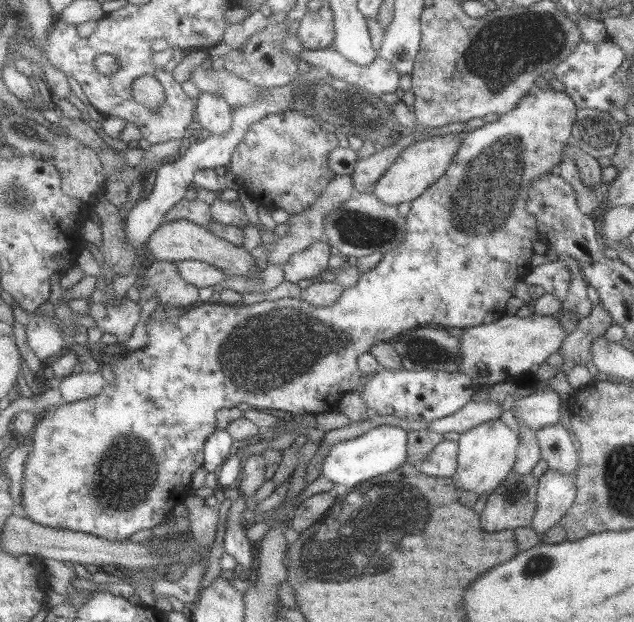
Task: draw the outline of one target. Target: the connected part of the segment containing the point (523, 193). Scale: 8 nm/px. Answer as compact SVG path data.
M533 85L533 89L529 90L521 101L517 102L515 109L508 111L506 114L501 115L497 121L495 122L487 122L483 127L479 127L479 129L475 129L474 131L469 131L467 135L465 135L465 139L463 143L460 143L459 150L455 154L453 161L449 164L447 171L435 182L433 185L430 185L417 199L413 199L411 209L409 210L408 216L406 217L407 223L407 234L405 234L404 242L399 244L397 247L386 251L382 257L382 260L375 266L375 268L367 271L366 273L362 273L361 278L357 281L356 285L352 287L345 288L343 290L343 295L339 296L337 302L331 304L329 306L317 306L309 301L305 301L302 298L285 298L279 299L277 301L262 301L256 302L255 304L227 304L222 302L204 302L199 303L198 305L191 306L189 308L180 309L179 312L183 312L183 316L179 318L178 323L173 323L173 321L167 320L155 320L151 319L148 323L148 337L150 340L148 343L138 350L128 351L122 357L118 357L114 361L114 373L116 374L116 382L115 384L107 384L105 386L105 390L103 393L97 397L93 397L91 399L86 399L83 401L76 401L75 403L66 403L64 406L60 408L51 409L49 412L45 414L45 417L41 420L41 422L36 427L36 431L33 433L31 438L34 440L34 448L29 453L29 458L25 463L25 479L24 479L24 493L23 493L23 501L22 507L20 511L24 514L28 519L35 520L37 523L41 523L41 525L47 525L53 528L61 528L61 529L71 529L73 531L83 532L87 534L92 534L97 537L101 537L103 539L115 541L115 542L125 542L130 537L133 537L135 533L139 533L139 531L143 531L143 529L153 529L153 527L157 527L157 525L161 525L163 519L167 517L169 514L173 514L173 510L177 505L181 504L188 504L192 500L191 491L193 490L193 477L195 477L195 473L201 469L201 467L205 468L206 463L206 445L207 441L209 441L209 437L213 435L217 431L218 421L217 415L219 415L221 409L225 409L225 407L233 408L237 407L237 405L241 405L241 403L247 403L253 408L271 408L271 409L282 409L285 410L287 413L297 413L297 414L307 414L307 413L314 413L314 414L321 414L325 412L337 412L339 409L339 401L345 397L345 393L351 391L351 389L355 389L355 385L361 381L361 370L359 366L359 357L363 356L364 353L371 351L373 344L377 344L381 341L387 340L395 340L397 336L405 333L405 330L409 328L416 328L419 325L427 325L430 323L435 323L435 325L445 325L445 327L460 327L461 329L470 328L477 325L485 325L489 323L493 323L493 321L497 321L501 319L505 313L507 307L507 301L509 301L509 297L513 295L514 288L516 287L517 283L523 281L525 275L528 273L528 270L532 267L531 266L531 257L534 254L533 245L535 241L541 239L541 235L539 235L539 229L537 229L537 219L527 211L527 194L529 194L529 186L531 186L531 180L533 178L539 178L539 176L543 176L543 174L551 174L556 172L555 167L561 161L561 154L563 154L563 149L568 145L569 142L572 142L572 128L575 124L575 120L577 117L578 107L573 102L573 99L569 97L569 94L564 91L557 91L554 90L552 87L548 89L541 89L538 86Z

